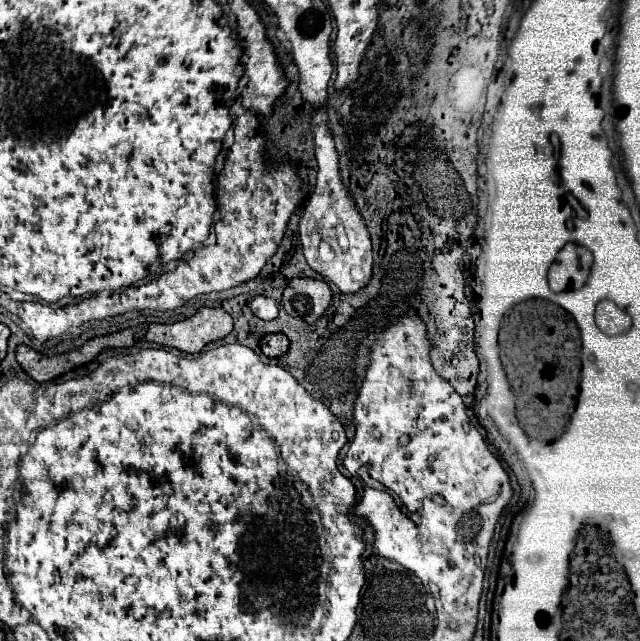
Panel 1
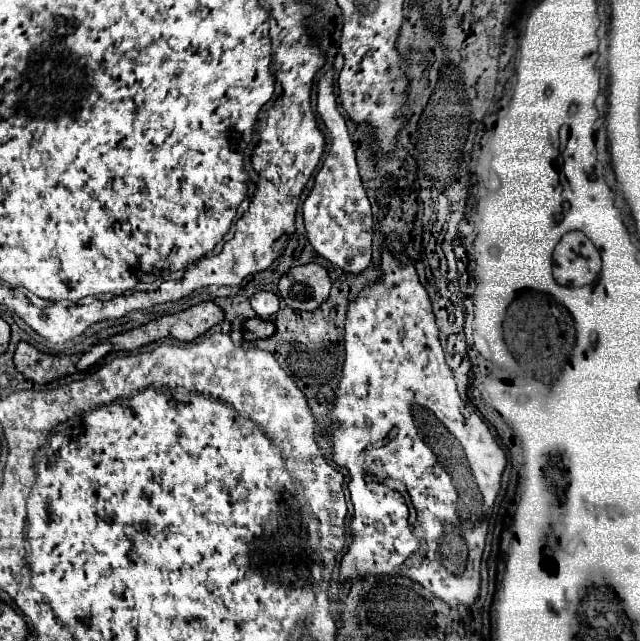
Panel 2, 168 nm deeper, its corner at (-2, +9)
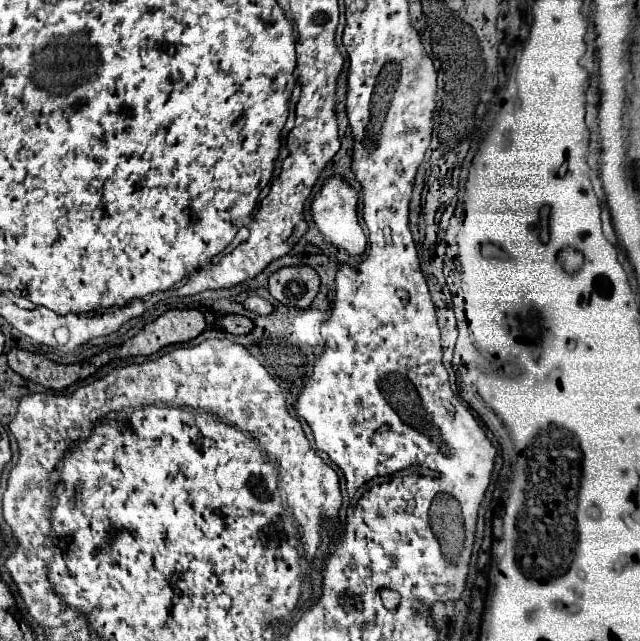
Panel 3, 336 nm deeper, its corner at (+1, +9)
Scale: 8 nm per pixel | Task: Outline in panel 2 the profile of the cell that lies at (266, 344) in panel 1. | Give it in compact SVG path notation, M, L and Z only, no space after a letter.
M253 317L253 319L247 319L243 323L243 339L247 341L255 341L255 339L265 339L265 337L271 337L275 333L275 325L271 321L263 321L259 317Z

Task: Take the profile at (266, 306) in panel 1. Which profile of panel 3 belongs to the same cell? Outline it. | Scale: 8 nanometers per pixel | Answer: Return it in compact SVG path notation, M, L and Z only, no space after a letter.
M254 295L254 297L248 297L244 301L244 309L252 311L252 313L258 313L258 315L268 315L272 311L272 303Z

